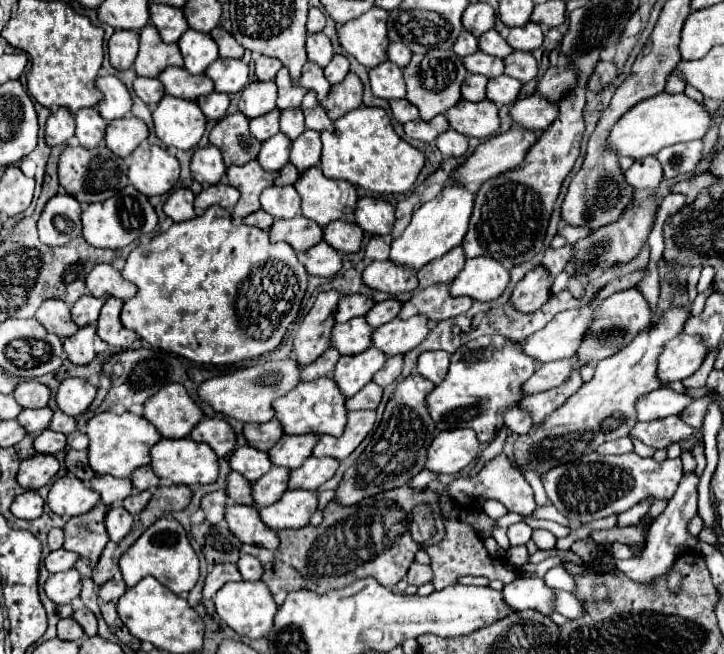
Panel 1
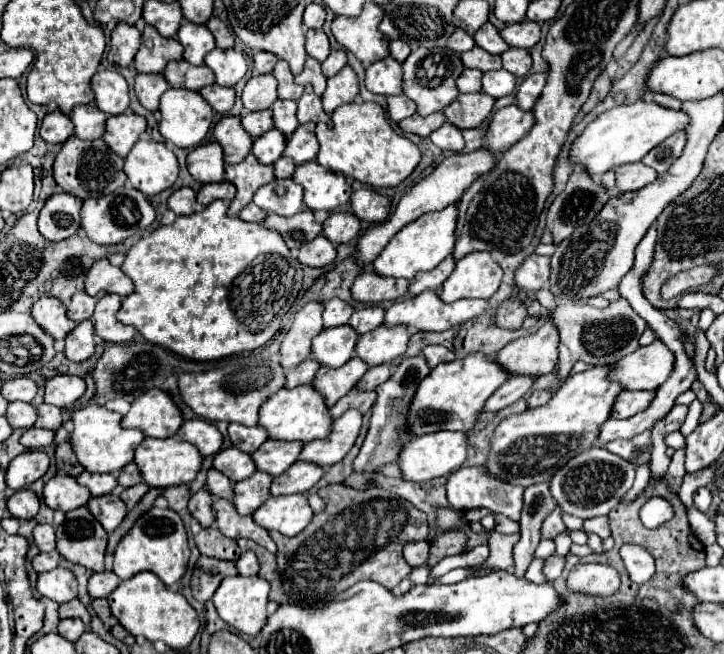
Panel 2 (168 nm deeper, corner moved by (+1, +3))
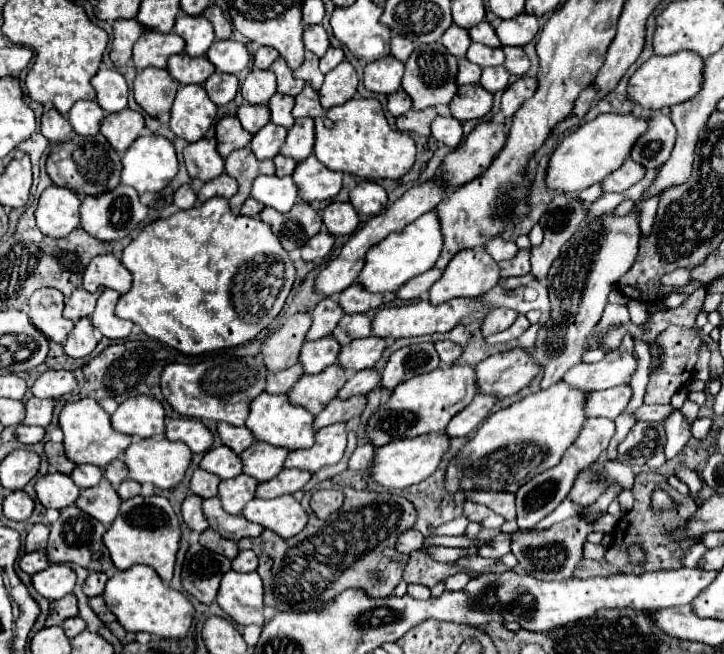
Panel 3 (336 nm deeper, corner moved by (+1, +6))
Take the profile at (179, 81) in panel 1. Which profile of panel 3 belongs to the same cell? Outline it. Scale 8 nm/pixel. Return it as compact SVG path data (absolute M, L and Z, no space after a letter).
M183 52L169 58L167 70L181 84L203 84L215 72L215 66L205 56L193 58Z

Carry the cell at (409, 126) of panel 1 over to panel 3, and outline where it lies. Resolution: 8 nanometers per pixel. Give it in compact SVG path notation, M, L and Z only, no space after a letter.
M425 108L425 110L409 110L403 116L397 118L397 128L401 132L409 134L419 134L419 136L429 136L431 134L431 122L437 116L435 108Z

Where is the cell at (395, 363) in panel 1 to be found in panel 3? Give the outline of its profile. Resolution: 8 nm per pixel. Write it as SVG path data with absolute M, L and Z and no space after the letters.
M361 370L361 372L353 372L353 374L347 378L345 386L339 390L337 398L345 400L345 398L351 398L351 396L369 394L377 384L379 384L377 370Z

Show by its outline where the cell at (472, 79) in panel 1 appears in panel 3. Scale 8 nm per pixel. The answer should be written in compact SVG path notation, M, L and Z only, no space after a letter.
M467 58L459 60L459 74L457 74L457 84L477 84L481 78L481 68L471 64Z

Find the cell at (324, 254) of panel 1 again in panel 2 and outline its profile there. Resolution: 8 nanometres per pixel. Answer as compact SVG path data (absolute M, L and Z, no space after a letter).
M323 235L309 241L309 245L303 245L299 249L299 263L307 267L327 267L335 261L337 247L327 241Z

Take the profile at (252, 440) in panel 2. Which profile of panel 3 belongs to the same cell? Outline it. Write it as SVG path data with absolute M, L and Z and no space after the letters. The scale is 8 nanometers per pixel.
M221 422L221 424L217 424L217 434L219 434L221 442L237 454L241 454L245 448L249 448L253 444L253 434L249 434L249 430L245 426L235 428L235 426Z

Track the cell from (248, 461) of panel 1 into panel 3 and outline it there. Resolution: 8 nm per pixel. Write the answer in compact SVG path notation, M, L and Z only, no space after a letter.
M217 446L203 456L203 460L199 462L199 468L219 478L235 478L241 474L241 460L227 446Z

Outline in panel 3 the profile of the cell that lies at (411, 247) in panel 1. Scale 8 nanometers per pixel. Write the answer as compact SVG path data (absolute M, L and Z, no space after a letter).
M427 212L409 226L405 226L403 230L389 234L389 238L383 238L373 248L369 248L369 252L365 254L365 266L357 282L369 292L395 292L409 278L415 278L433 268L433 264L439 258L441 246L443 238L441 238L441 226L437 226L437 214Z

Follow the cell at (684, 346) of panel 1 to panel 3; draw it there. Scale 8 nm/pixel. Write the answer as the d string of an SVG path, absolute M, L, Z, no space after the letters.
M611 352L605 354L605 358L597 364L581 362L573 366L563 376L563 382L583 392L595 392L595 390L629 384L635 370L637 370L637 360L629 352L621 352L621 354Z

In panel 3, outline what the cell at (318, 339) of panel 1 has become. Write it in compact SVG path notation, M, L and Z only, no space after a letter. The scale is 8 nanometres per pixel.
M293 314L287 318L287 322L275 332L271 334L263 346L261 346L261 354L263 354L263 362L265 368L269 372L279 372L285 370L293 364L297 364L299 358L299 350L305 342L305 334L309 330L309 314Z

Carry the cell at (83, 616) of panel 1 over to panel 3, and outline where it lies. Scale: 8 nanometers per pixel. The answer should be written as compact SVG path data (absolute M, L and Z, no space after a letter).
M67 594L61 600L51 602L51 612L47 616L45 626L53 626L53 624L63 624L67 618L77 616L77 598L73 594Z

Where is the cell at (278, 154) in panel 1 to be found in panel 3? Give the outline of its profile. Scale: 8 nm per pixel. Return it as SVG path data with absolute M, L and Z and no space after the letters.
M273 122L265 124L251 140L251 150L259 160L275 158L279 154L279 148L283 146L287 136L287 130L283 126L277 126Z

